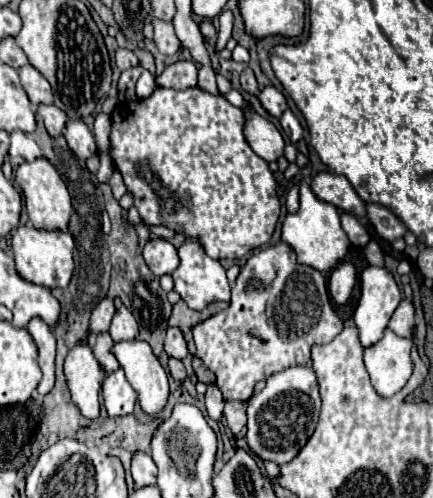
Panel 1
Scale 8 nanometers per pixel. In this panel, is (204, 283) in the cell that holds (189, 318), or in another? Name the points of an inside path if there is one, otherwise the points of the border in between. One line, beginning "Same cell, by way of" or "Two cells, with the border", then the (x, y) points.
Two cells, with the border (182, 299), (191, 310), (196, 311), (204, 310), (213, 302), (229, 301)

